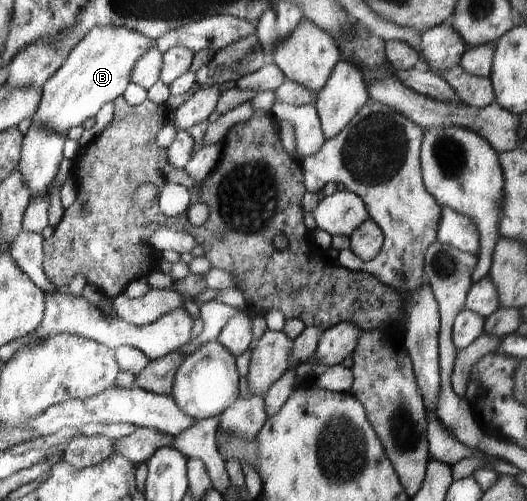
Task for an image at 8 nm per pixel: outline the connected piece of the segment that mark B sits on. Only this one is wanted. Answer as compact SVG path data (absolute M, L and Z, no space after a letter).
M121 25L117 28L115 26L93 26L85 38L81 38L81 42L77 42L67 60L57 70L56 75L42 87L40 105L32 117L32 121L41 122L43 126L49 126L49 128L67 135L69 128L83 124L86 120L100 113L105 105L122 97L127 85L132 82L132 71L135 69L136 63L145 55L145 52L154 47L156 47L155 39L149 39L139 32L127 30L125 26Z

